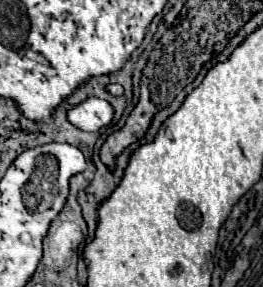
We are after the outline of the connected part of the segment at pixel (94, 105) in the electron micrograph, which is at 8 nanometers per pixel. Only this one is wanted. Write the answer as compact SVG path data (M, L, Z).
M85 98L81 104L73 106L67 112L67 118L71 120L73 126L85 132L95 132L111 122L113 108L107 100L101 98Z

